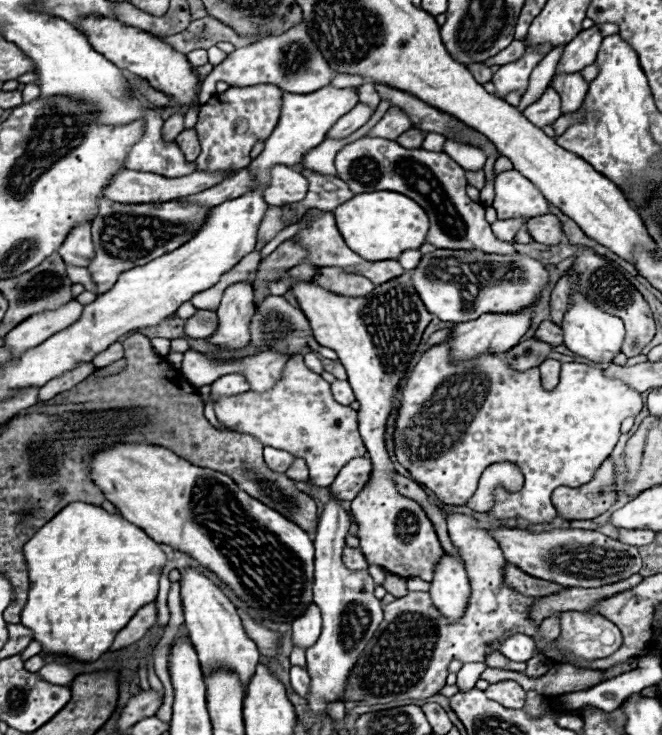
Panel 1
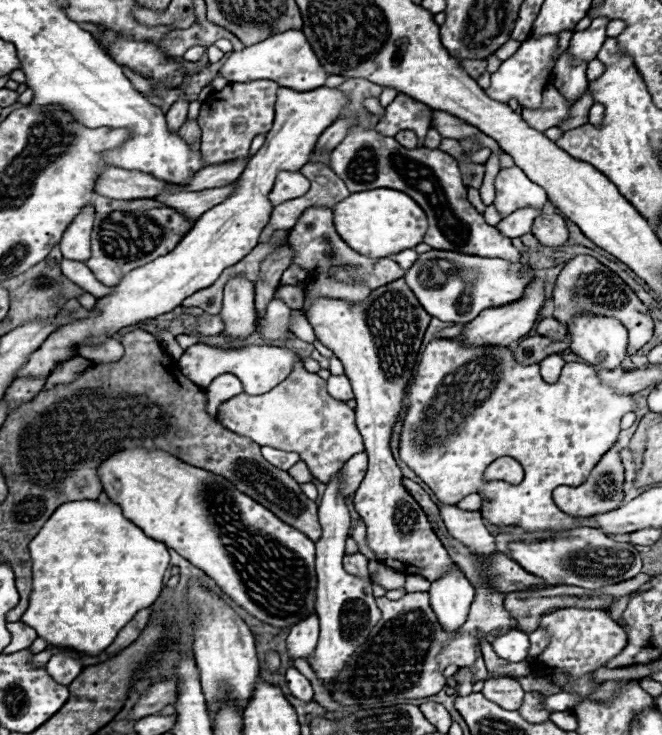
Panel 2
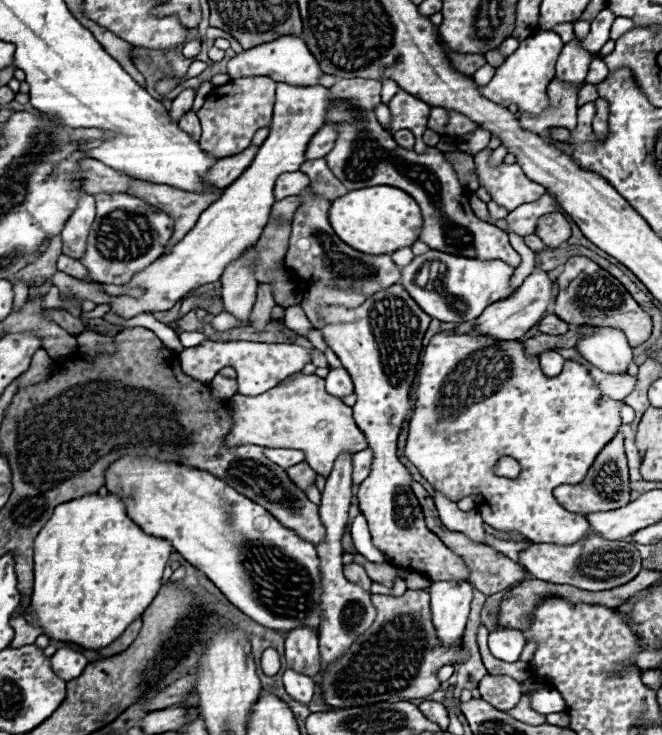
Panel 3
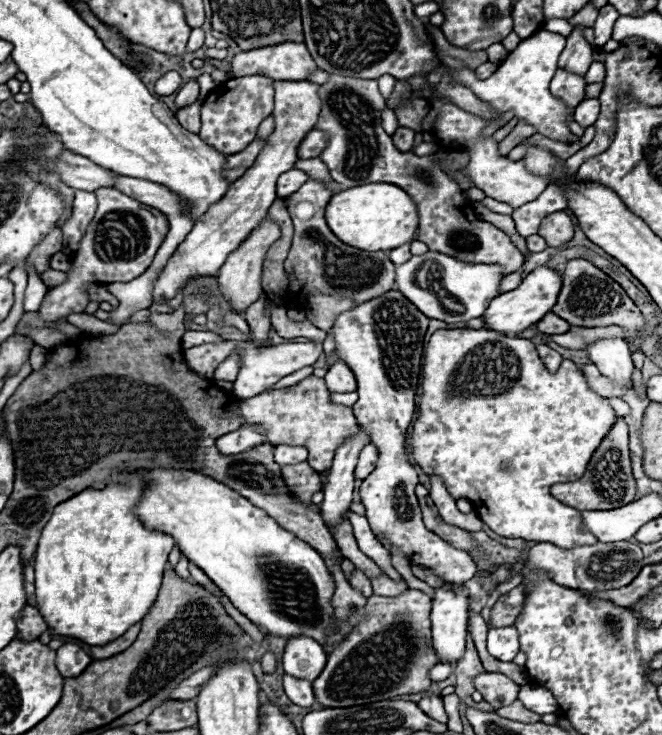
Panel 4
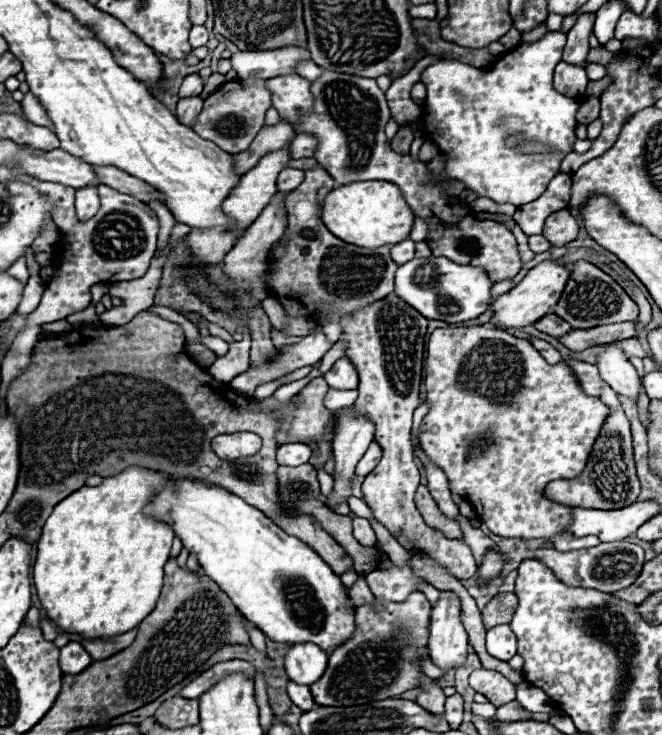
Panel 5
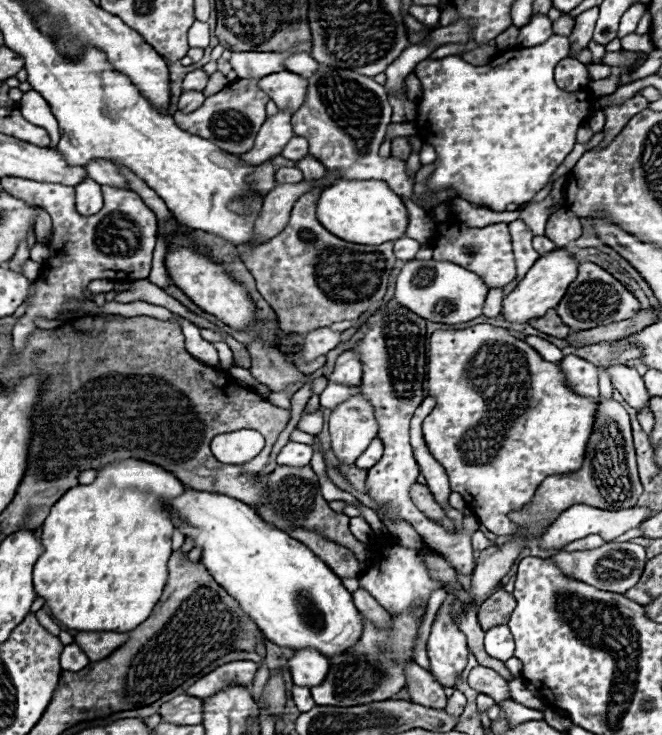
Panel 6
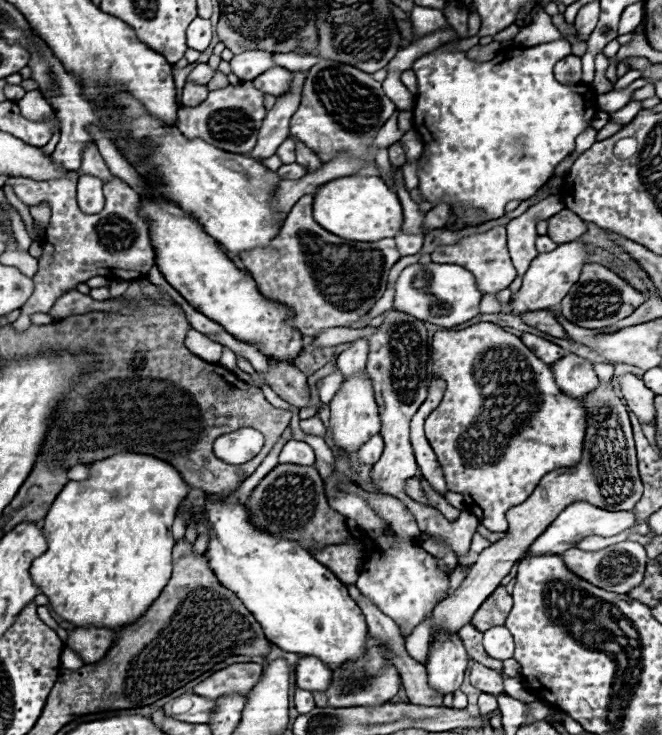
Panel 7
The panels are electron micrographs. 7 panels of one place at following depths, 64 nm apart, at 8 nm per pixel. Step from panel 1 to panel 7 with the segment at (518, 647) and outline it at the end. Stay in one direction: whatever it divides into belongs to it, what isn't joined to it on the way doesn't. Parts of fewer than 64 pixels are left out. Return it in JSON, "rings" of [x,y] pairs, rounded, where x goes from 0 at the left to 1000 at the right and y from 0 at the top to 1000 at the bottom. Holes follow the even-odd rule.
{"rings":[[[743,852],[731,860],[731,871],[728,871],[737,893],[749,895],[749,898],[767,898],[773,895],[776,887],[776,873],[773,873],[773,863],[761,854],[761,852]]]}

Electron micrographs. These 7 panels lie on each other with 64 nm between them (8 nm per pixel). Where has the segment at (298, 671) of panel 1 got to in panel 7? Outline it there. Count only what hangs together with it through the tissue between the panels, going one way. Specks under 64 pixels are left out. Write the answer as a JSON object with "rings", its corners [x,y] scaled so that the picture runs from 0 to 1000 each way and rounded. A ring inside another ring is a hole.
{"rings":[[[447,939],[444,944],[444,961],[453,971],[465,971],[474,958],[471,958],[471,941],[462,941],[462,939]]]}

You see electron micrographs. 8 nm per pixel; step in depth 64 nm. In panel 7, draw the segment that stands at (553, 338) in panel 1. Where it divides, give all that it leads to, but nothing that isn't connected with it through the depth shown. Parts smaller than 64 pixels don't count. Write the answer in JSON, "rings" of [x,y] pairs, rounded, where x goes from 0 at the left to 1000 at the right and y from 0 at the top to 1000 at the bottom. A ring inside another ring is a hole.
{"rings":[[[819,422],[819,424],[792,424],[785,427],[789,438],[795,438],[798,444],[816,449],[816,452],[825,452],[831,457],[840,457],[840,460],[852,460],[855,452],[852,446],[843,441],[840,430],[831,424],[831,422]]]}

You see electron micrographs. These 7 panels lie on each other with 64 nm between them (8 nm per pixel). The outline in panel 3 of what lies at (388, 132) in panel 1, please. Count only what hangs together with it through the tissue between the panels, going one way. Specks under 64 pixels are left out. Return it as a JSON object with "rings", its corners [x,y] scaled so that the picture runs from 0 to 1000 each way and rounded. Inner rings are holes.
{"rings":[[[604,122],[589,139],[586,147],[592,152],[592,171],[589,180],[598,180],[598,174],[616,174],[627,185],[625,205],[639,208],[647,199],[639,193],[644,166],[650,158],[650,144],[622,128]]]}

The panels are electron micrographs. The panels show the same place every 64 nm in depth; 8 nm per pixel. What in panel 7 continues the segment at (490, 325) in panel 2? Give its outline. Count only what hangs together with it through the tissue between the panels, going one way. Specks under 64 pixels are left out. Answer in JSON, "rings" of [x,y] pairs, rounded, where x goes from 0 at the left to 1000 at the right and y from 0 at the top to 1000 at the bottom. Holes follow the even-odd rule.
{"rings":[[[867,327],[867,329],[855,329],[846,332],[840,340],[834,343],[822,343],[813,346],[801,365],[792,373],[792,384],[789,392],[776,400],[776,411],[773,411],[773,424],[776,427],[789,427],[798,422],[828,422],[831,416],[843,416],[846,408],[858,400],[858,395],[864,392],[864,386],[870,386],[870,381],[879,373],[882,359],[888,359],[891,343],[888,335],[879,327]]]}

